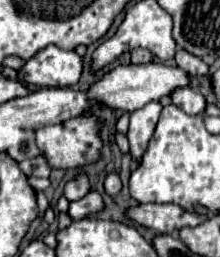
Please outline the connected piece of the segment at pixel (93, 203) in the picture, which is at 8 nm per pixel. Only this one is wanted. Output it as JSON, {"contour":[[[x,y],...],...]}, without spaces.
{"contour":[[[90,189],[86,197],[70,203],[68,215],[72,219],[82,219],[82,217],[86,217],[90,213],[96,213],[98,209],[102,209],[102,197],[100,197],[100,193],[96,189]]]}

